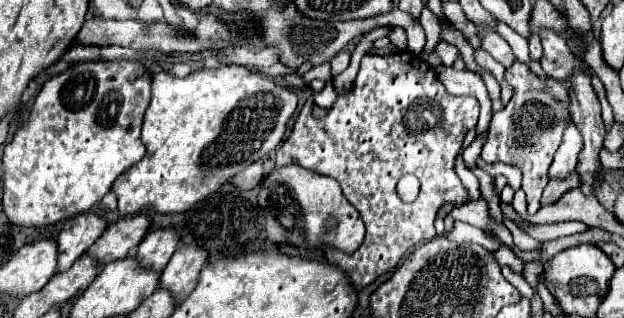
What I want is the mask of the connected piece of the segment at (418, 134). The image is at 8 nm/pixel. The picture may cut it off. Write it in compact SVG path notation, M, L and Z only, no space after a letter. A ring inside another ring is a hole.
M391 53L383 57L365 55L361 59L353 87L337 95L337 101L323 119L313 117L313 95L307 97L291 135L277 149L275 167L281 169L297 163L305 169L339 181L343 195L359 211L367 227L361 247L353 253L355 263L341 263L341 259L333 259L333 263L339 263L339 267L351 273L357 289L363 289L383 273L393 271L415 245L433 239L435 217L443 205L451 203L459 207L463 203L469 203L469 193L455 175L453 165L465 133L467 129L477 125L477 117L479 101L475 97L449 95L437 79L437 73L429 69L429 65L421 61L421 57L411 53ZM407 173L413 173L421 183L419 197L413 203L403 203L395 191L397 179Z

